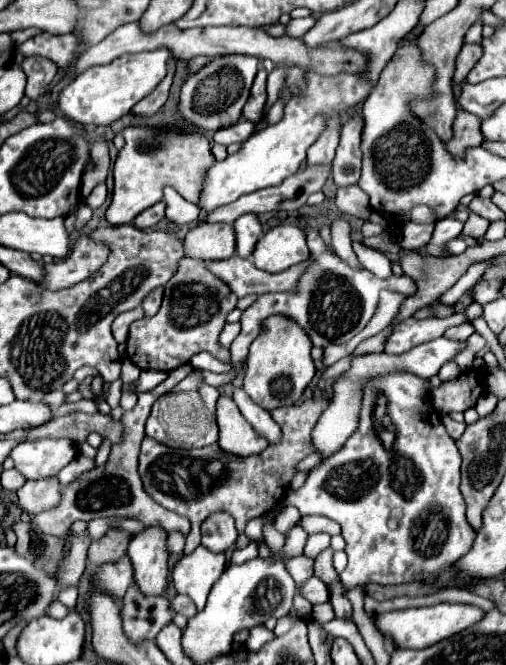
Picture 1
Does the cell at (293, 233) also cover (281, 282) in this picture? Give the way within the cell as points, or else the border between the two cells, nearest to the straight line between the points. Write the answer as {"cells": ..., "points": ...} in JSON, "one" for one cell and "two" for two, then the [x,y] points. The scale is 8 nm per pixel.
{"cells":"two","points":[[250,258],[253,260],[256,268],[271,273],[283,272],[296,264],[306,263]]}

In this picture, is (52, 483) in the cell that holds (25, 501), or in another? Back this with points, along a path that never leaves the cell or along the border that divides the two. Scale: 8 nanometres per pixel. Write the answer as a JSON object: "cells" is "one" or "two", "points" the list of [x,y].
{"cells":"one","points":[[42,499]]}

